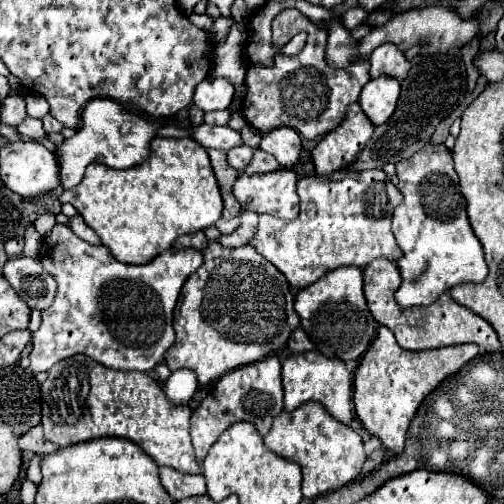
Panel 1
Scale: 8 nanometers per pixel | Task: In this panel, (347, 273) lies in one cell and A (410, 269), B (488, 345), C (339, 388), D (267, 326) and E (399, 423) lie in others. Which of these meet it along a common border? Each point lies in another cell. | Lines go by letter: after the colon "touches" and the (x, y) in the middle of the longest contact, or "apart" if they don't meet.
A: apart
B: touches (366, 300)
C: touches (329, 357)
D: touches (296, 312)
E: touches (370, 344)

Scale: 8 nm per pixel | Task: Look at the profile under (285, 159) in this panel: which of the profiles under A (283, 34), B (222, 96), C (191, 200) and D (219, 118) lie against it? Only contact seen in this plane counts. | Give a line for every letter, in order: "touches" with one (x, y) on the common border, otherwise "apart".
A: touches (282, 126)
B: apart
C: apart
D: apart

